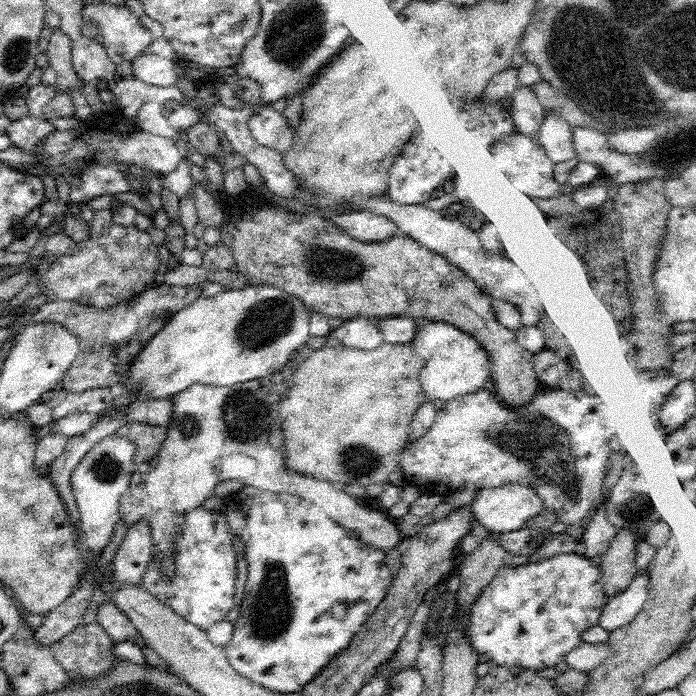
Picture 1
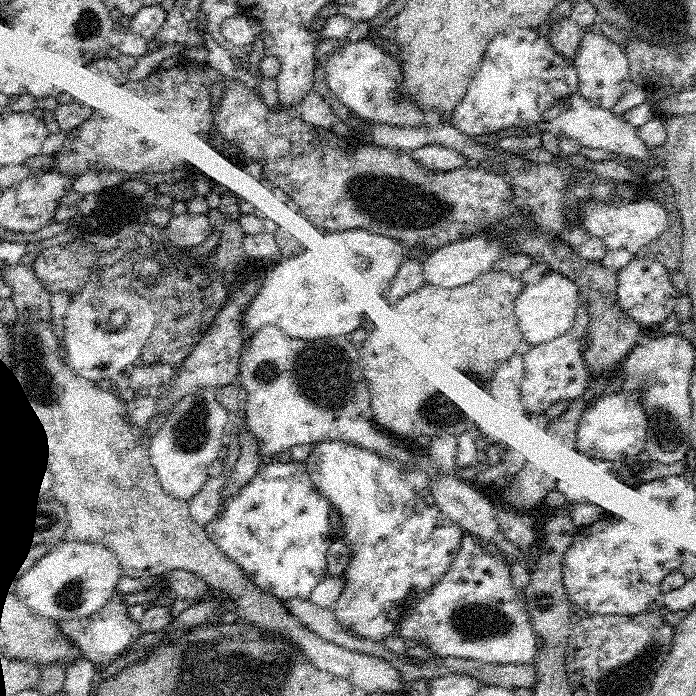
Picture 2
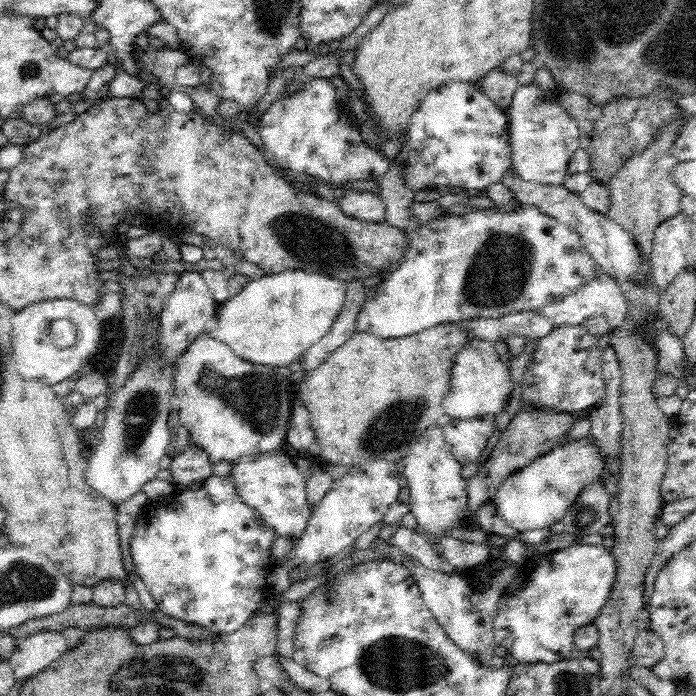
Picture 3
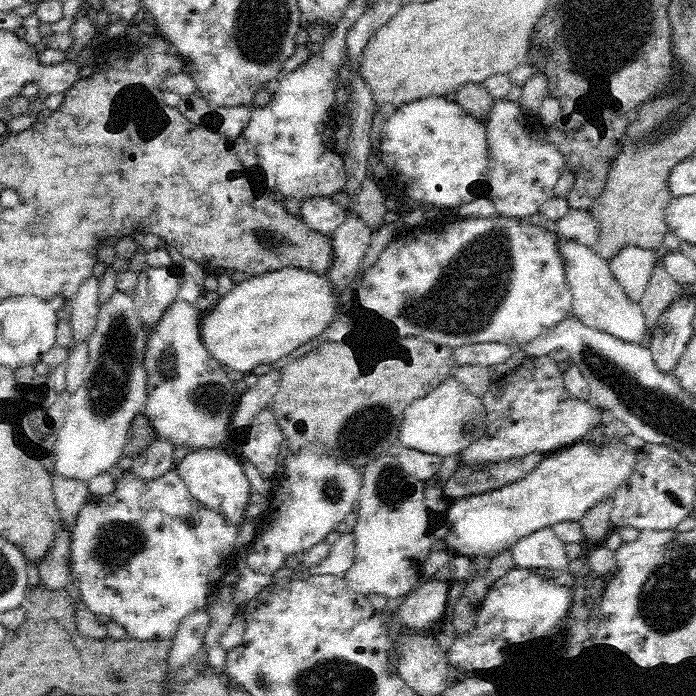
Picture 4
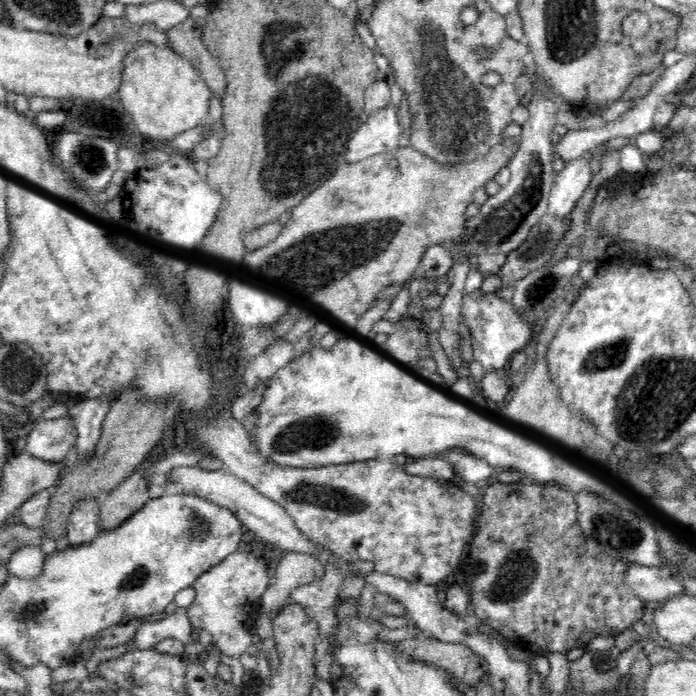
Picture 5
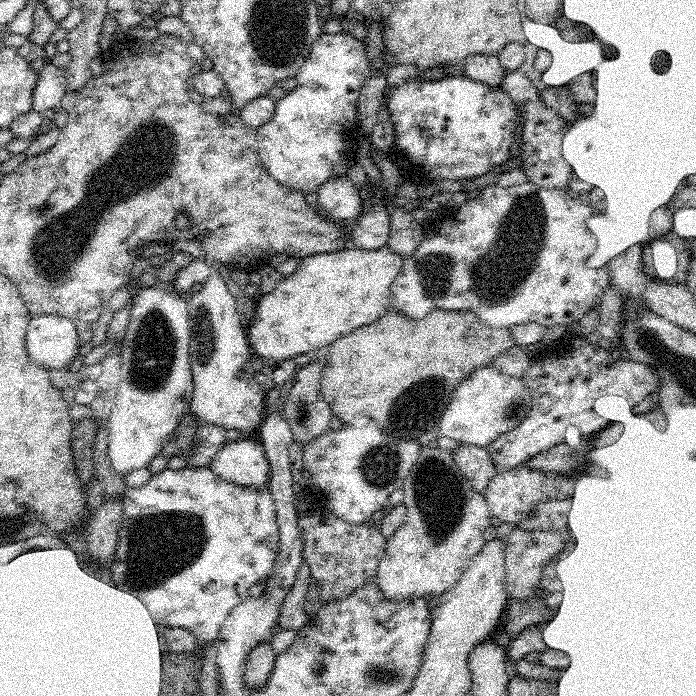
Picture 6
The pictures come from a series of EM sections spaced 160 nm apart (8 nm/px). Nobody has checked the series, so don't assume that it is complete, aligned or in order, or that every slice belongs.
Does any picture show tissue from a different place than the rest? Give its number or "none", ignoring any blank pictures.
5

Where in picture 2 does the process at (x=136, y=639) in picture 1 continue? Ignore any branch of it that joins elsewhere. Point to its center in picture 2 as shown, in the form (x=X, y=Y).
(x=188, y=588)

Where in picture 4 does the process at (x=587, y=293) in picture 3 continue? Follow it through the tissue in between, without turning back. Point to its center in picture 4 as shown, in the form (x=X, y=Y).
(x=622, y=376)

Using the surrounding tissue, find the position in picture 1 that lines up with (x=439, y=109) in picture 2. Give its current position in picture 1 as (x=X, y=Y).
(x=360, y=173)

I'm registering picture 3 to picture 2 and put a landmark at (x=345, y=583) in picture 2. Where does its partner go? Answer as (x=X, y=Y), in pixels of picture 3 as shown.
(x=273, y=611)

